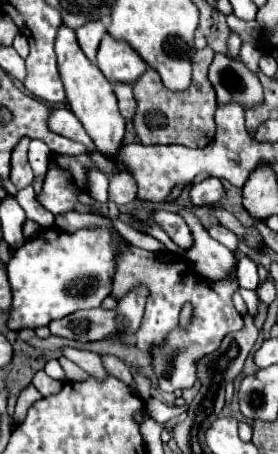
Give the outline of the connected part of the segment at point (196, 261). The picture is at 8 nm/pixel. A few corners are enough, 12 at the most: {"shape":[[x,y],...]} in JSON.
{"shape":[[189,208],[189,224],[195,248],[185,258],[201,278],[225,280],[237,256],[213,240]]}

